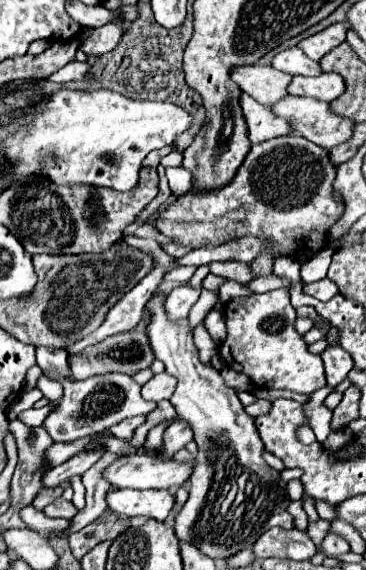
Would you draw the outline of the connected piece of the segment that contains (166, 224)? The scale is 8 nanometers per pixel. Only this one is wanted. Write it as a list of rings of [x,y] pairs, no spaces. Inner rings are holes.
[[[288,134],[284,138],[270,138],[268,142],[262,142],[250,148],[246,160],[242,162],[234,180],[228,186],[208,194],[188,192],[186,196],[180,196],[174,204],[170,204],[166,210],[162,210],[160,216],[156,218],[156,230],[160,234],[170,236],[180,246],[188,246],[188,248],[212,248],[236,238],[246,238],[246,236],[266,238],[266,250],[250,262],[250,272],[256,278],[270,276],[274,262],[278,258],[304,260],[304,258],[316,256],[320,250],[326,248],[330,228],[336,224],[336,220],[344,212],[344,206],[336,204],[332,198],[334,178],[336,178],[336,168],[330,162],[328,150],[324,150],[322,146],[316,146],[314,142],[294,134]],[[274,248],[278,248],[280,252],[278,256],[270,254],[270,250]]]

